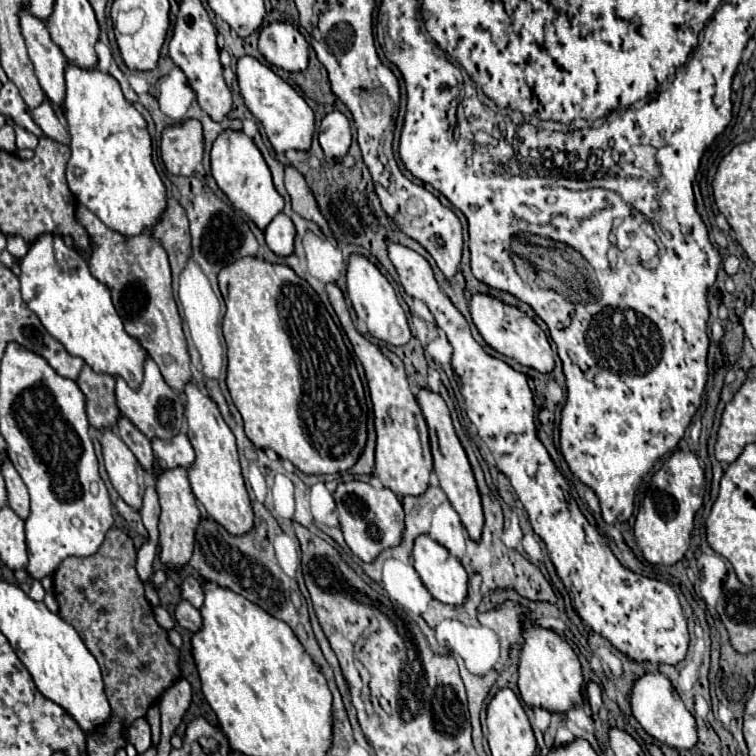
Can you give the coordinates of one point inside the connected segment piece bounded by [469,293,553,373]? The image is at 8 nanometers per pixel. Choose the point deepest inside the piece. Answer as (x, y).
(514, 334)

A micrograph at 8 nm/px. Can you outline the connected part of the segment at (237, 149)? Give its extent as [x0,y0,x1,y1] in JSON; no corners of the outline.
[211,131,283,229]

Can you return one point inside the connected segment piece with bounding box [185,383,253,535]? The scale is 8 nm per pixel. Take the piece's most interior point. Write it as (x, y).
(216, 480)

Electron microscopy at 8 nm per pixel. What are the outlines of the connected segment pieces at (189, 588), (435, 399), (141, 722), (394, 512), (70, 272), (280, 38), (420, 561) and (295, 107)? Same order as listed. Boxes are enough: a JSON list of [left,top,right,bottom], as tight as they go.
[[181,577,203,607],[417,387,483,541],[129,719,151,753],[333,479,403,561],[21,235,147,389],[259,21,309,71],[413,535,467,605],[237,55,315,153]]

